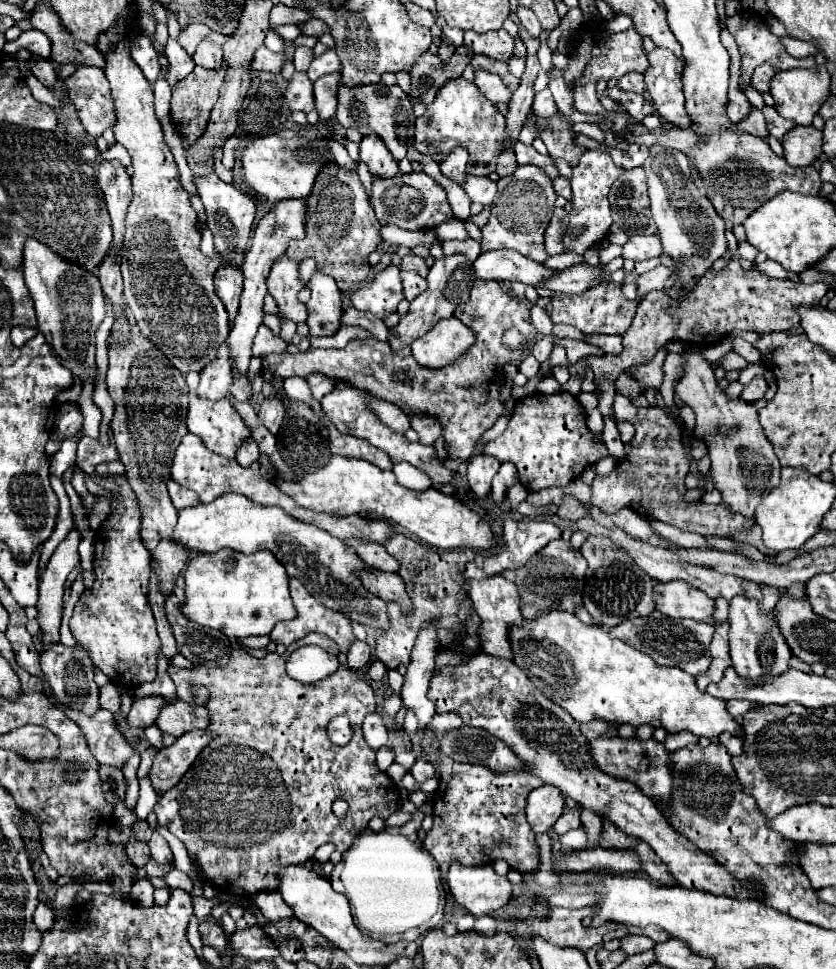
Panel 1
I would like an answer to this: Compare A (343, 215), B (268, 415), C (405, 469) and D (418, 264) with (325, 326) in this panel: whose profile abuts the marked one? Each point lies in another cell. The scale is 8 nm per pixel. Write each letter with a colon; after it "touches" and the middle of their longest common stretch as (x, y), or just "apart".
A: touches (333, 279)
B: apart
C: apart
D: apart

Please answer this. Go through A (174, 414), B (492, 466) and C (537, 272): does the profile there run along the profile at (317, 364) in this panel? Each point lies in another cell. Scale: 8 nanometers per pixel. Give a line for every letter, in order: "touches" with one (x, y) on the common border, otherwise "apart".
A: apart
B: touches (471, 456)
C: touches (490, 279)

